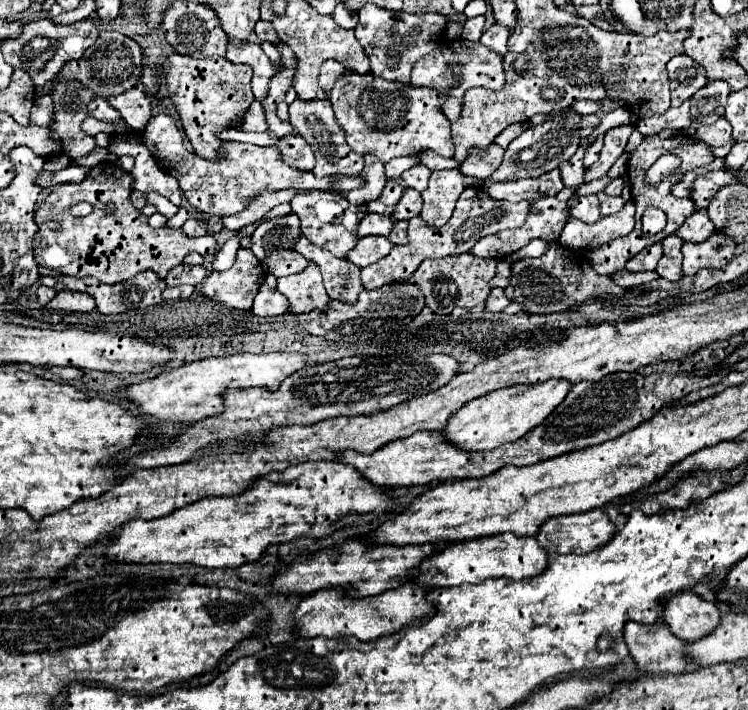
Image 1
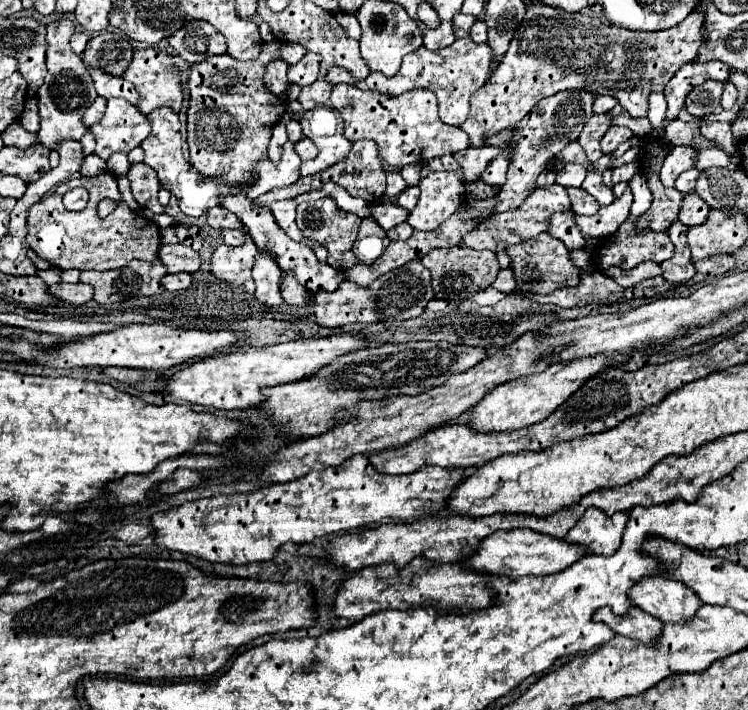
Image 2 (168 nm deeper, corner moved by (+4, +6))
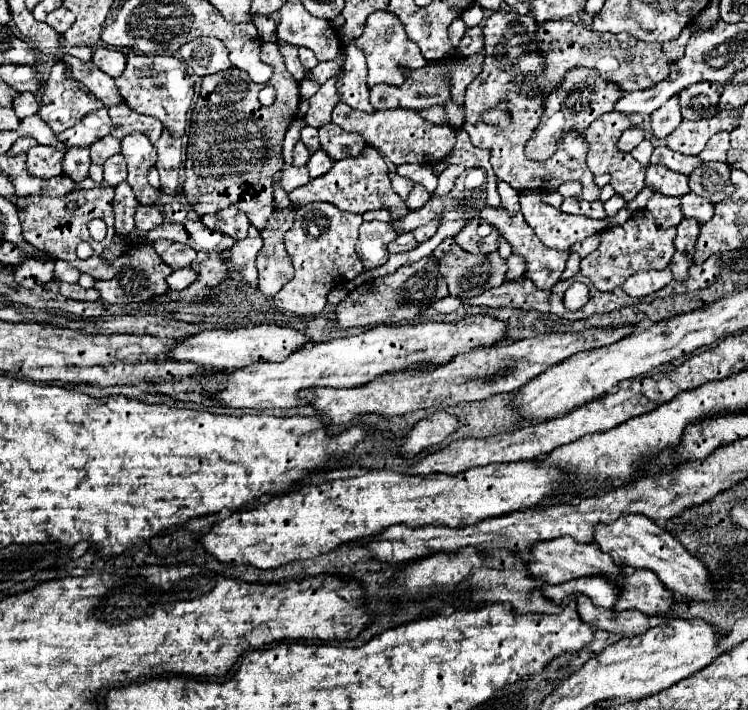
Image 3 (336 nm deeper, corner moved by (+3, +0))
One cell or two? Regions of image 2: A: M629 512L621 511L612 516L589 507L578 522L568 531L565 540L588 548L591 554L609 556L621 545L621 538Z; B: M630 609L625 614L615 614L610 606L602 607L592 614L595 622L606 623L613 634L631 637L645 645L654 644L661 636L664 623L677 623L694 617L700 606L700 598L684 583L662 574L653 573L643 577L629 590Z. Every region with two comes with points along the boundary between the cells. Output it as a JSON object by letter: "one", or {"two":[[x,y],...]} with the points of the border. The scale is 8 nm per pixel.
{"A":"one","B":{"two":[[631,606],[635,605],[641,608],[663,623]]}}

